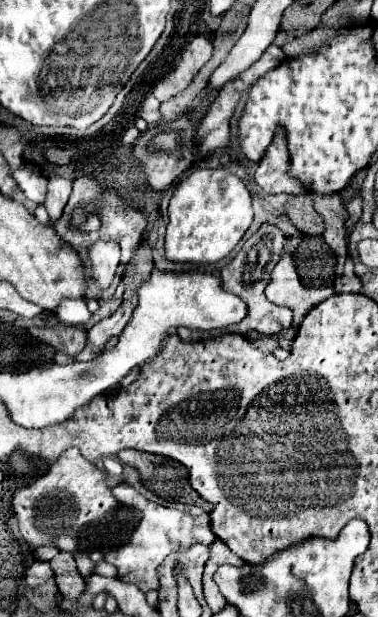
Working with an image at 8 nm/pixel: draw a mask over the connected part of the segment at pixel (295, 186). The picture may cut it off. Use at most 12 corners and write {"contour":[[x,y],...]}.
{"contour":[[276,135],[254,175],[264,193],[308,189],[288,173],[284,135]]}

